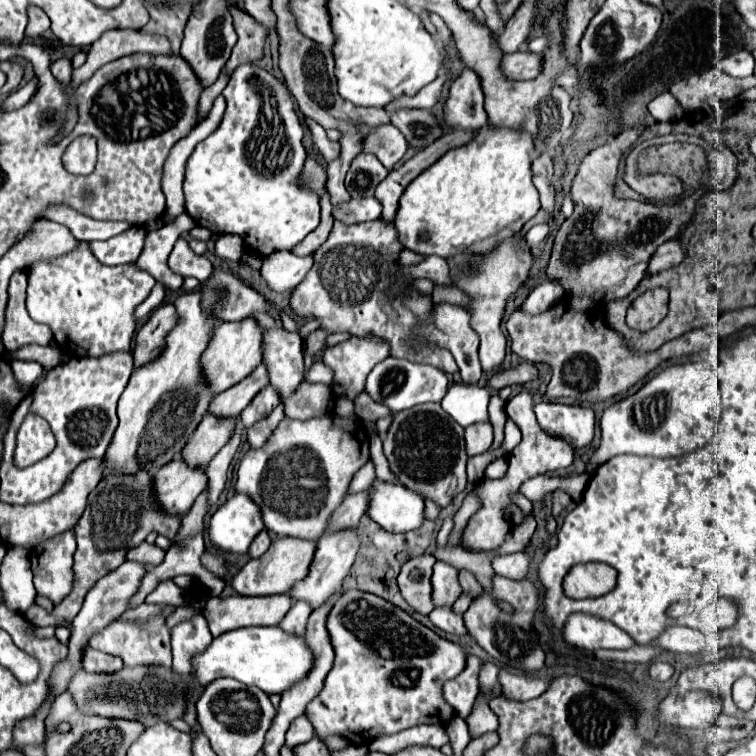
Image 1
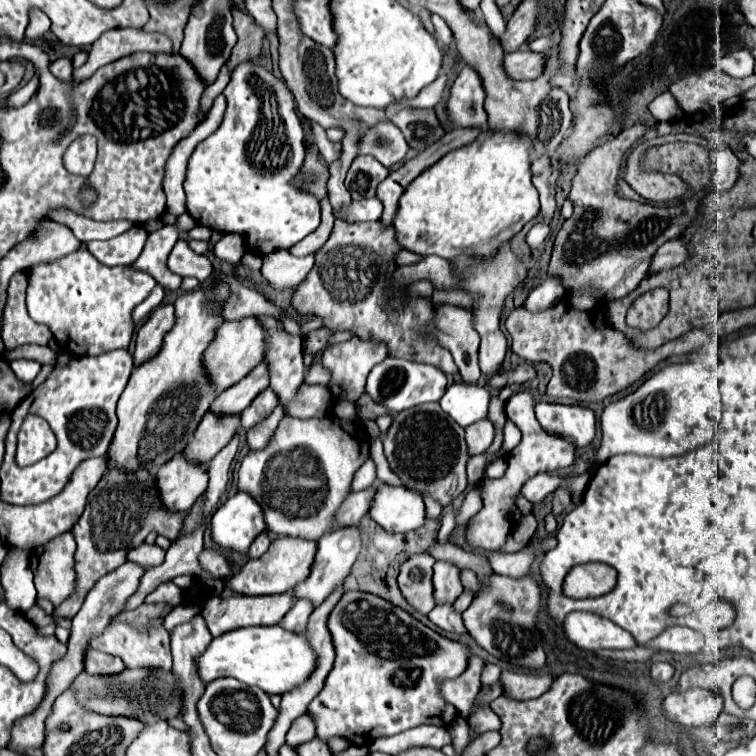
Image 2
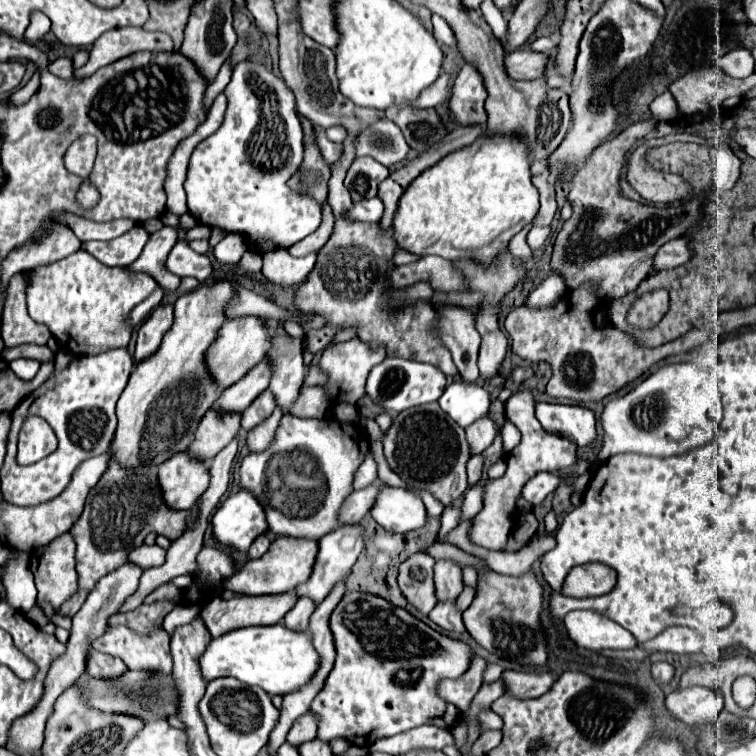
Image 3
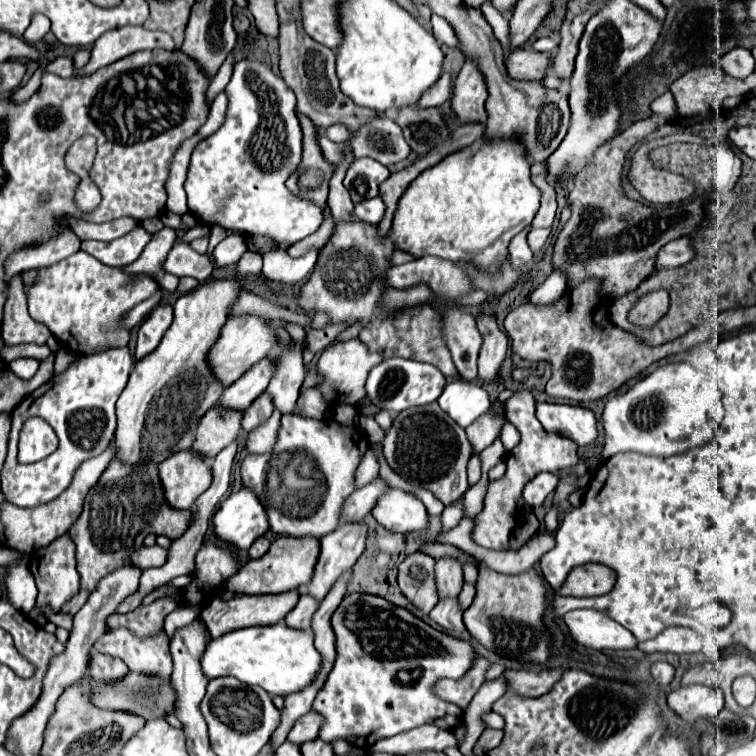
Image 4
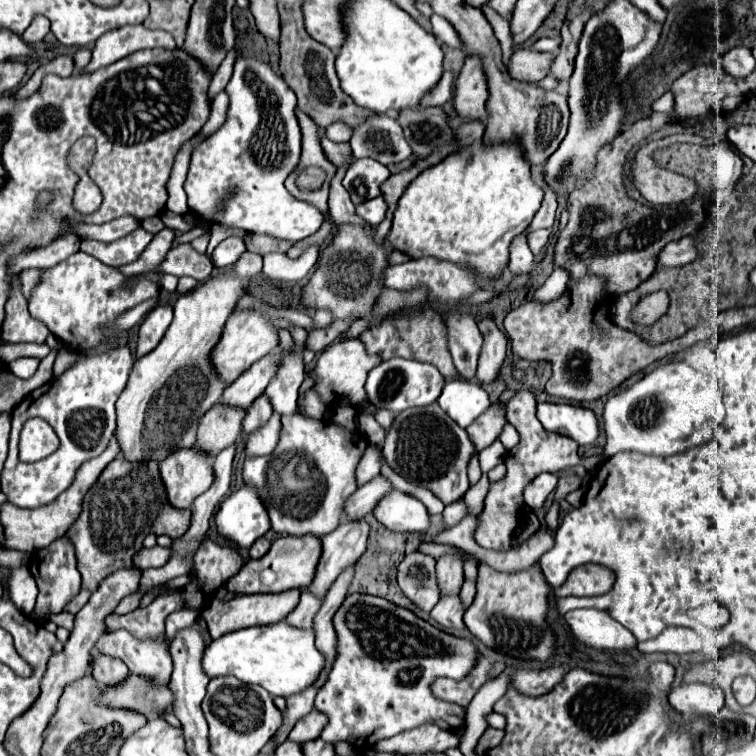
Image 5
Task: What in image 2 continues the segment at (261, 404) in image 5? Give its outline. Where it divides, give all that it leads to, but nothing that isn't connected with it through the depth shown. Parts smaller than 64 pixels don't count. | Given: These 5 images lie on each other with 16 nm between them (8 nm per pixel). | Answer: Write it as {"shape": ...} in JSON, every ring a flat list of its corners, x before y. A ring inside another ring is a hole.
{"shape":[[270,386,264,388,264,392,260,392,260,394,252,400,252,404,240,414,242,426,244,426,246,430,252,428,252,426,258,424,260,420,264,420,276,406,278,406,278,396,276,396,276,392,274,392]]}

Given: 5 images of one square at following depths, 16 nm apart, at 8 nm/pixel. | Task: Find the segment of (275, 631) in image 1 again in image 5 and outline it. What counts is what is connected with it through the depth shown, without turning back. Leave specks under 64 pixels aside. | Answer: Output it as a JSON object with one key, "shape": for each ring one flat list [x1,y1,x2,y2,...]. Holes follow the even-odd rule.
{"shape":[[278,622,272,626,252,626,212,640,202,656,208,678,236,676,244,684,258,684,272,696,292,696,316,682,324,666,324,656,314,646,314,630,302,630]]}

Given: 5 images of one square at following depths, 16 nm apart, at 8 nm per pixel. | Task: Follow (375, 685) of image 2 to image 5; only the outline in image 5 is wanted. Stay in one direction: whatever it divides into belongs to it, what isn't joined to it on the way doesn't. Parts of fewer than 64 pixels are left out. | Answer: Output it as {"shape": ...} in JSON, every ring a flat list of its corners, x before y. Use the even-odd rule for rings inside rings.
{"shape":[[348,594,332,624,338,636,338,654,326,684,314,700,314,710,328,718,320,734,324,742,344,740,358,748,372,748,382,738,426,722,452,732,464,726,466,710,436,698,430,686,440,676,462,680,472,670,478,652,470,640,450,636,410,610,368,594],[452,710,454,722,444,724]]}

